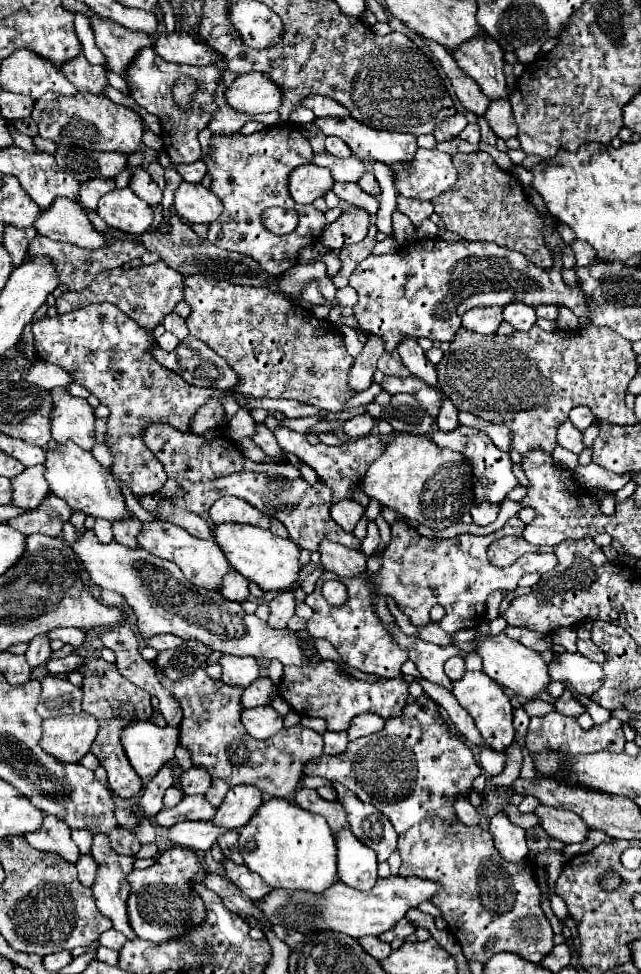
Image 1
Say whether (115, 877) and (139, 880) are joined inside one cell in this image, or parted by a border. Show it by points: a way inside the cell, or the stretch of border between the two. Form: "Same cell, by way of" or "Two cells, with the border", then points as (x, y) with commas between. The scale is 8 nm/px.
Two cells, with the border (134, 870), (126, 875), (126, 881), (130, 884), (127, 914), (130, 925), (137, 936)

